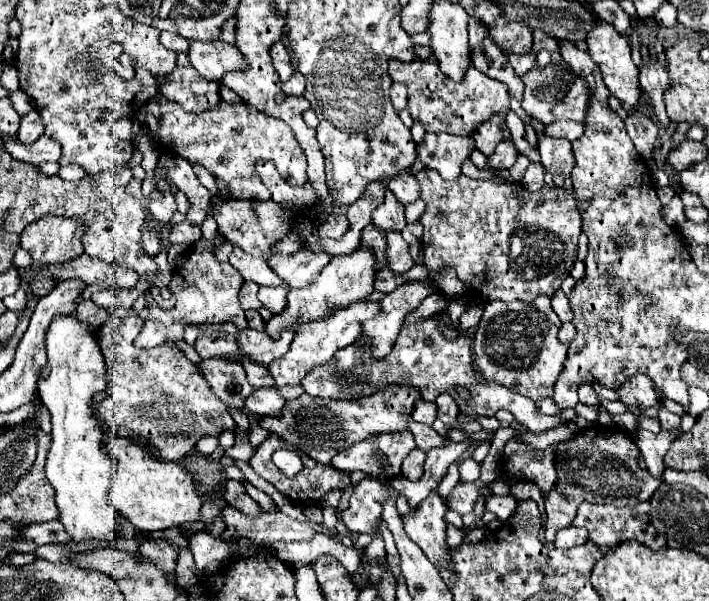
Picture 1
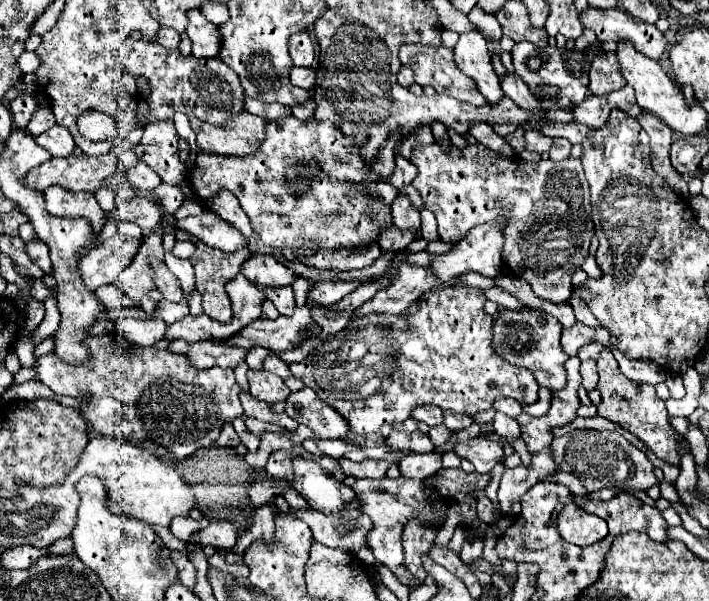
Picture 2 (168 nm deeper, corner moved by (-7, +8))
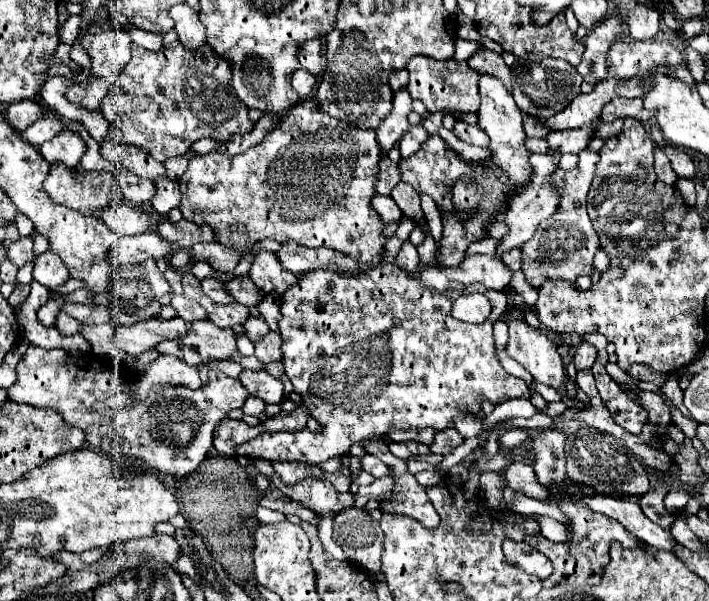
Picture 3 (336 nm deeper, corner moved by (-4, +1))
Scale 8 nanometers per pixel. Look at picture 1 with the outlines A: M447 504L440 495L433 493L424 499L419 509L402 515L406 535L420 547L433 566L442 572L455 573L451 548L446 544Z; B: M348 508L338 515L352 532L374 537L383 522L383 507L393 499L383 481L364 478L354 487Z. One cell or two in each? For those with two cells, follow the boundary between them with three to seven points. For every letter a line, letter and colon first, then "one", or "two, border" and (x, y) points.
A: one
B: one

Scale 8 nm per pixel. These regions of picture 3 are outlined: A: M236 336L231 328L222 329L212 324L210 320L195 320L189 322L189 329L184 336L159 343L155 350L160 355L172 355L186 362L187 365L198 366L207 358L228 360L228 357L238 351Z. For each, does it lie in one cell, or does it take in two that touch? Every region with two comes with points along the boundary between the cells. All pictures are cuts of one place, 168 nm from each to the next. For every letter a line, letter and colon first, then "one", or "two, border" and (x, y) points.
A: one

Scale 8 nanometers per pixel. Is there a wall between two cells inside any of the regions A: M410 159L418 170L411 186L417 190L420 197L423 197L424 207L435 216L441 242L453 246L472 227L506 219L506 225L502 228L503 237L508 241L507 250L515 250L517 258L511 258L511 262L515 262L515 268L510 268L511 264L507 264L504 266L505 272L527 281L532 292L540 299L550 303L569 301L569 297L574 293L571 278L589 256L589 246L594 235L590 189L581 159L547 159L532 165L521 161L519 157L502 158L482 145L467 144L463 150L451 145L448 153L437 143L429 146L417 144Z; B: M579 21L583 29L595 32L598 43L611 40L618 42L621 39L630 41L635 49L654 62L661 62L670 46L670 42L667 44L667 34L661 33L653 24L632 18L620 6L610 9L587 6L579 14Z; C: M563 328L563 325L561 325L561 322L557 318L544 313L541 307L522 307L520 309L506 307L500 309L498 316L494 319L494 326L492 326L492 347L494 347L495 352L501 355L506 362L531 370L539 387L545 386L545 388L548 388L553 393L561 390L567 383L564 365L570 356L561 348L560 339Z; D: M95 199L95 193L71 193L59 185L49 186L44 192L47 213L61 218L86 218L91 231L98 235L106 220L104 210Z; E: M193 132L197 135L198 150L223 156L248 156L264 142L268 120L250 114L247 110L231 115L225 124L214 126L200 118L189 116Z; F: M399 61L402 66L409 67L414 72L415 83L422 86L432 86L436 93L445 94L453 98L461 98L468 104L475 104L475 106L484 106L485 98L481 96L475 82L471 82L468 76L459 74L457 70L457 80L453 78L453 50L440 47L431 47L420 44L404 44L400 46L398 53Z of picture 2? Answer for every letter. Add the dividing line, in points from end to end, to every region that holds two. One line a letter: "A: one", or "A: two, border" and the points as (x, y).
A: one
B: one
C: one
D: one
E: one
F: one

